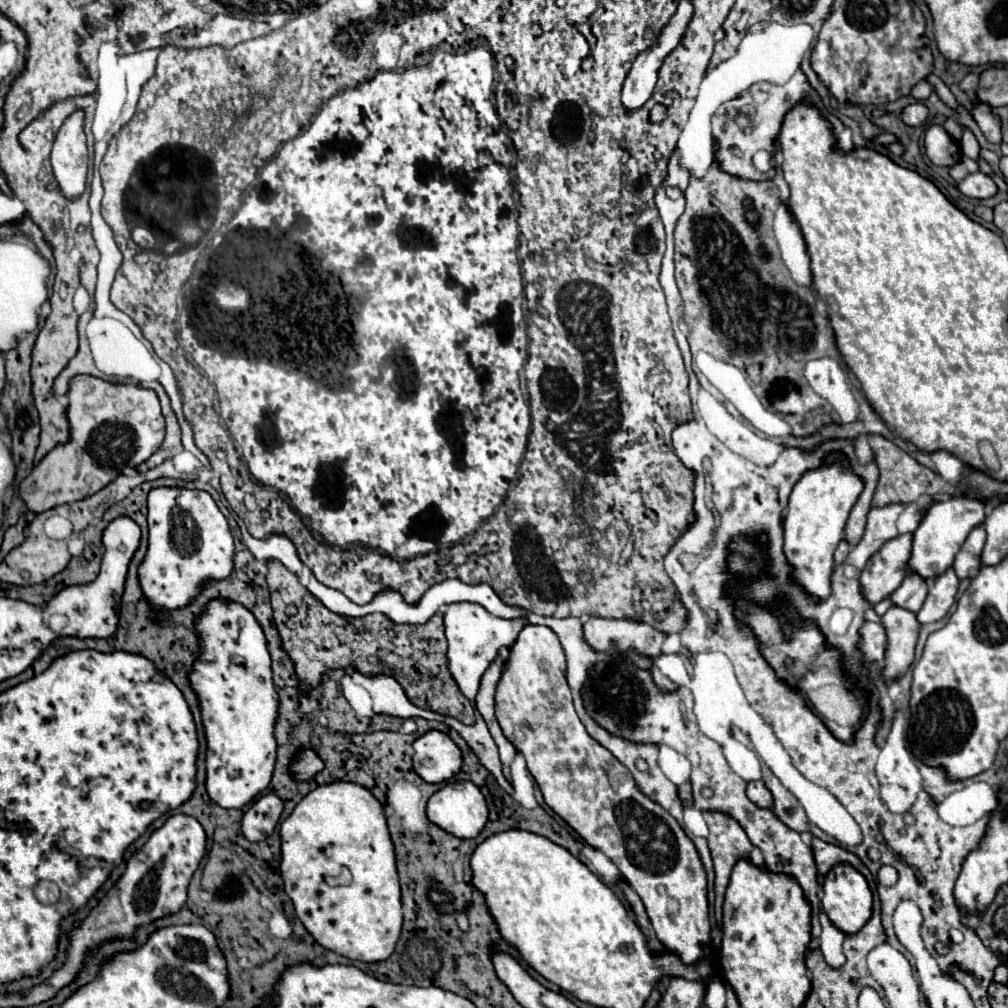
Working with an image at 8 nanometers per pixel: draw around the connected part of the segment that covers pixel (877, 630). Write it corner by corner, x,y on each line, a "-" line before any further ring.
865,622
863,626
863,652
869,662
883,662
887,650
887,634
881,622

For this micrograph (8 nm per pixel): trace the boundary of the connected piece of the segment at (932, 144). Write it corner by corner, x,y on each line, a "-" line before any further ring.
931,126
925,132
925,150
933,164
937,166
953,166
961,158
961,148
957,140
953,140
943,126

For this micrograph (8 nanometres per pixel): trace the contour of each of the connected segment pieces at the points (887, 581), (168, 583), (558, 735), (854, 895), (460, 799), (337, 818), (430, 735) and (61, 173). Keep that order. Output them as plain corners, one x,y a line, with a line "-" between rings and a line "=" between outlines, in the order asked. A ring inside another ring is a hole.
899,534
883,544
883,548
871,556
867,568
861,574
861,586
865,598
875,604
891,596
907,576
907,564
911,558
913,534
=
153,488
147,496
149,508
149,550
139,566
139,582
143,594
151,598
151,606
159,608
181,608
189,604
201,590
201,584
209,578
227,578
233,570
233,536
227,524
227,518
217,508
213,496
205,490
189,488
=
533,624
525,626
525,628
521,630
521,634
519,634
515,646
511,646
507,666
503,668
503,676
501,676
499,686
497,686
497,694
495,694
495,702
497,702
497,704
495,704
495,712
497,712
499,726
501,726
503,734
505,734
505,738
517,748
517,752
521,752
521,754
525,756
527,768
529,768
529,772
533,774
533,778
535,778
539,790
543,792
545,804
547,804
555,814
559,814
559,816
561,816
561,818
587,842
587,844
591,844
593,848
599,848
599,850
619,868
619,872
621,872
623,878
629,882
629,886
639,894
639,898
643,900
645,910
647,910
647,914
649,914
649,920
651,920
651,924
653,924
653,930
655,930
659,942
665,946
665,950
671,952
671,954
675,954
675,956
679,956
679,960
681,960
683,964
697,964
699,960
707,958
709,952
711,952
711,950
709,950
711,924
709,924
709,910
707,910
707,872
705,872
705,866
703,866
703,862
701,862
701,858
699,858
699,852
697,852
695,844
689,840
689,836
683,832
683,828
677,824
677,820
675,820
665,808
661,808
657,802
653,802
649,796
645,796
645,794
637,788
635,780
631,778
631,772
629,772
607,748
599,746
599,742
595,742
595,740
587,734
585,726
581,724
581,720
579,720
579,716
577,716
577,712
575,712
575,708
573,708
573,698
571,698
571,690
569,690
569,684
567,684
565,674
567,674
565,654
563,654
563,648
559,646
559,640
555,638
555,632
553,632
553,630
547,630
547,626
533,626
=
837,864
825,876
821,904
823,904
823,910
827,912
829,920
835,922
835,926
839,926
839,930
843,930
845,934
855,934
871,918
873,894
861,872
857,872
851,864
=
455,780
443,786
439,792
435,792
427,802
427,816
431,822
435,822
445,832
457,836
457,838
477,838
479,832
485,828
489,818
489,808
485,802
485,796
481,790
467,780
=
333,782
309,792
293,810
293,814
281,824
281,876
285,892
289,894
297,918
311,932
311,936
327,950
333,950
345,958
361,962
381,962
393,954
395,942
401,934
401,890
397,882
395,852
389,836
387,820
382,805
363,786
351,782
-
317,852
333,858
339,866
349,868
353,880
347,886
329,886
317,864
=
429,730
413,742
413,766
425,782
445,782
461,772
461,750
441,730
=
75,110
61,126
53,152
53,174
67,198
77,198
85,190
89,156
85,136
85,110

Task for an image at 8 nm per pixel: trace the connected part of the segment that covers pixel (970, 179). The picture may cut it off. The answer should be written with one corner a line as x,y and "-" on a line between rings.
975,172
969,174
965,180
961,180
957,184
957,188
969,196
969,198
991,198
997,194
997,184
993,182
993,178
985,172

